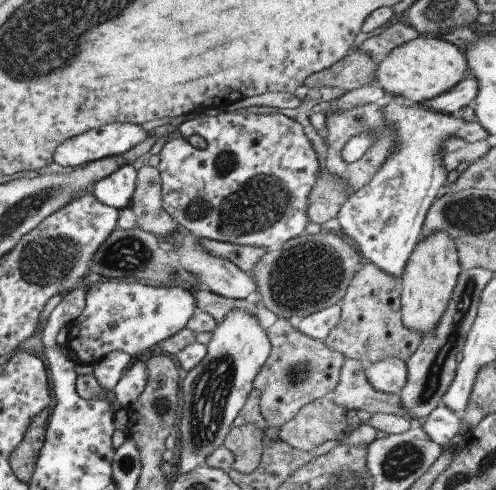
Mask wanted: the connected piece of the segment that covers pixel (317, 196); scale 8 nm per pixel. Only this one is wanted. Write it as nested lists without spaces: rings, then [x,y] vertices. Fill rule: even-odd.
[[[320,168],[316,183],[307,197],[306,215],[309,222],[321,225],[336,218],[339,208],[349,197],[347,181],[332,175],[328,168]]]

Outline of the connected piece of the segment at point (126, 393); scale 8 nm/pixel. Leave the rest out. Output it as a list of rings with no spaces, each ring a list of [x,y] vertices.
[[[137,359],[136,363],[130,366],[130,370],[124,372],[113,391],[118,406],[127,409],[138,401],[144,391],[147,376],[147,365]]]

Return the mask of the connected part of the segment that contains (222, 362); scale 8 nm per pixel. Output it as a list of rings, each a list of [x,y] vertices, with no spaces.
[[[241,309],[225,314],[225,318],[212,328],[211,338],[205,346],[204,358],[182,380],[184,405],[175,433],[181,440],[180,457],[175,462],[175,469],[178,467],[180,473],[205,465],[207,456],[223,446],[236,416],[253,390],[255,377],[271,354],[271,343],[259,318]]]

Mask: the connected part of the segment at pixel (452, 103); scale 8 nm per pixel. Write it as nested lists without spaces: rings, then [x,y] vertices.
[[[469,74],[464,81],[461,81],[448,93],[440,94],[440,97],[432,98],[431,100],[418,103],[417,105],[423,105],[427,109],[433,109],[438,113],[456,115],[461,109],[472,105],[478,94],[478,80]]]

